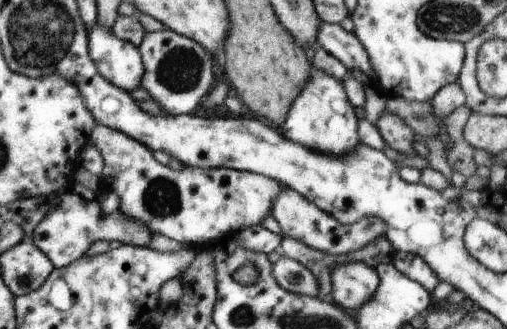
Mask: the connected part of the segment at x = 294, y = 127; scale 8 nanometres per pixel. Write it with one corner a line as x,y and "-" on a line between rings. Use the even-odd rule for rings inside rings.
309,58
309,80
301,86
301,92
293,100
285,122
281,124
281,134
289,138
291,142
297,142
301,146
311,148
313,152
331,154
331,156
343,156
351,152
359,144
357,136
357,116
353,114
353,106
347,100
345,84
327,72
313,66

